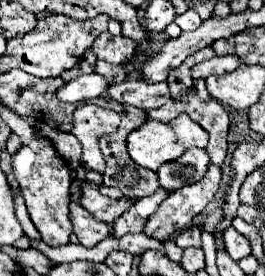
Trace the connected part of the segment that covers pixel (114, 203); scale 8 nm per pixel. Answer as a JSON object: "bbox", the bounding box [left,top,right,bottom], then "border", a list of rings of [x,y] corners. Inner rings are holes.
{"bbox":[81,181,135,223],"border":[[[85,181],[83,185],[83,197],[81,197],[81,205],[95,217],[95,219],[101,219],[105,223],[111,223],[115,217],[119,217],[121,213],[125,213],[131,203],[135,199],[129,199],[129,197],[121,197],[121,199],[109,199],[109,197],[103,197],[99,193],[99,187],[91,181]]]}

